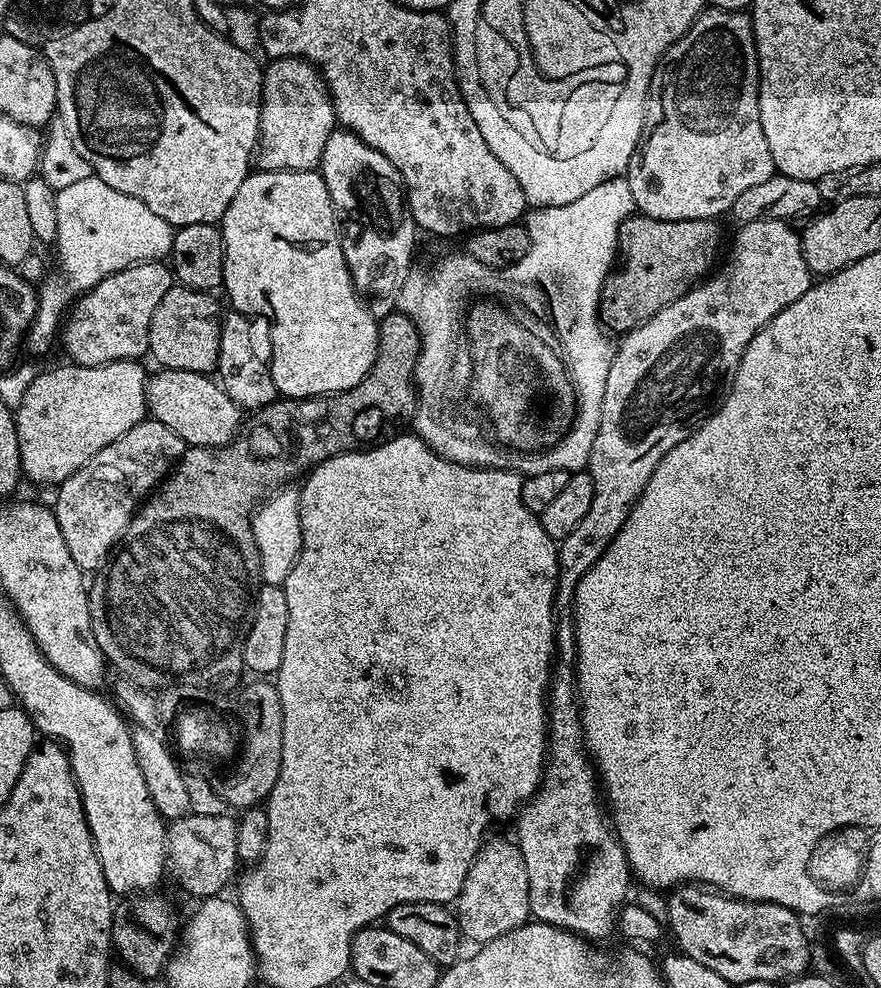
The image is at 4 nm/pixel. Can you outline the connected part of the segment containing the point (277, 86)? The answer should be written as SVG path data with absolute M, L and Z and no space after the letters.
M282 56L262 72L258 160L269 172L302 172L317 167L326 138L337 127L332 95L320 69L299 56Z

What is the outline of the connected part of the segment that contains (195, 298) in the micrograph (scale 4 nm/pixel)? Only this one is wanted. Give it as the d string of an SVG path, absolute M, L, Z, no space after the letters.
M173 286L162 294L162 302L150 318L148 352L160 368L211 373L218 362L220 349L220 322L222 308L216 305L217 297L211 292L195 292L192 288Z

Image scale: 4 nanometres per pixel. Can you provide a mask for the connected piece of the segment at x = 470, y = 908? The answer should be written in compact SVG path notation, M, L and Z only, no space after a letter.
M512 840L487 841L467 871L454 910L461 935L474 944L488 943L529 923L530 878L526 878L526 862L520 853L520 845Z

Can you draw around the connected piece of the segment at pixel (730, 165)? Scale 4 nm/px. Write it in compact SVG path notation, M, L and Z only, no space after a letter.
M708 8L701 11L693 20L682 38L678 38L664 51L664 58L658 68L658 80L664 83L660 92L660 121L656 129L647 133L641 143L638 154L628 163L626 179L630 186L630 194L634 194L637 209L643 215L659 220L710 220L720 215L731 213L734 201L750 186L758 186L766 182L766 178L777 175L774 158L770 158L770 146L766 146L766 134L762 134L762 118L760 117L760 63L756 57L756 39L752 36L752 18L747 11L727 12L721 8Z

